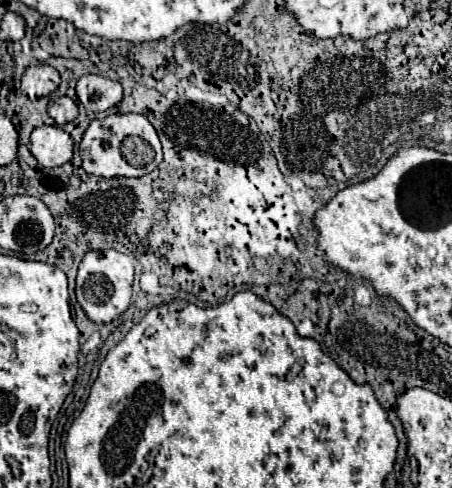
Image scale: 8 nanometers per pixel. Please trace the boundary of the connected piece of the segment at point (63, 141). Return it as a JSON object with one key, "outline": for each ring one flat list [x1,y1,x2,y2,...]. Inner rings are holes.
{"outline":[[42,125,32,131,28,149,40,165,60,167,66,161,70,161,74,141,64,129,54,127,54,125]]}

